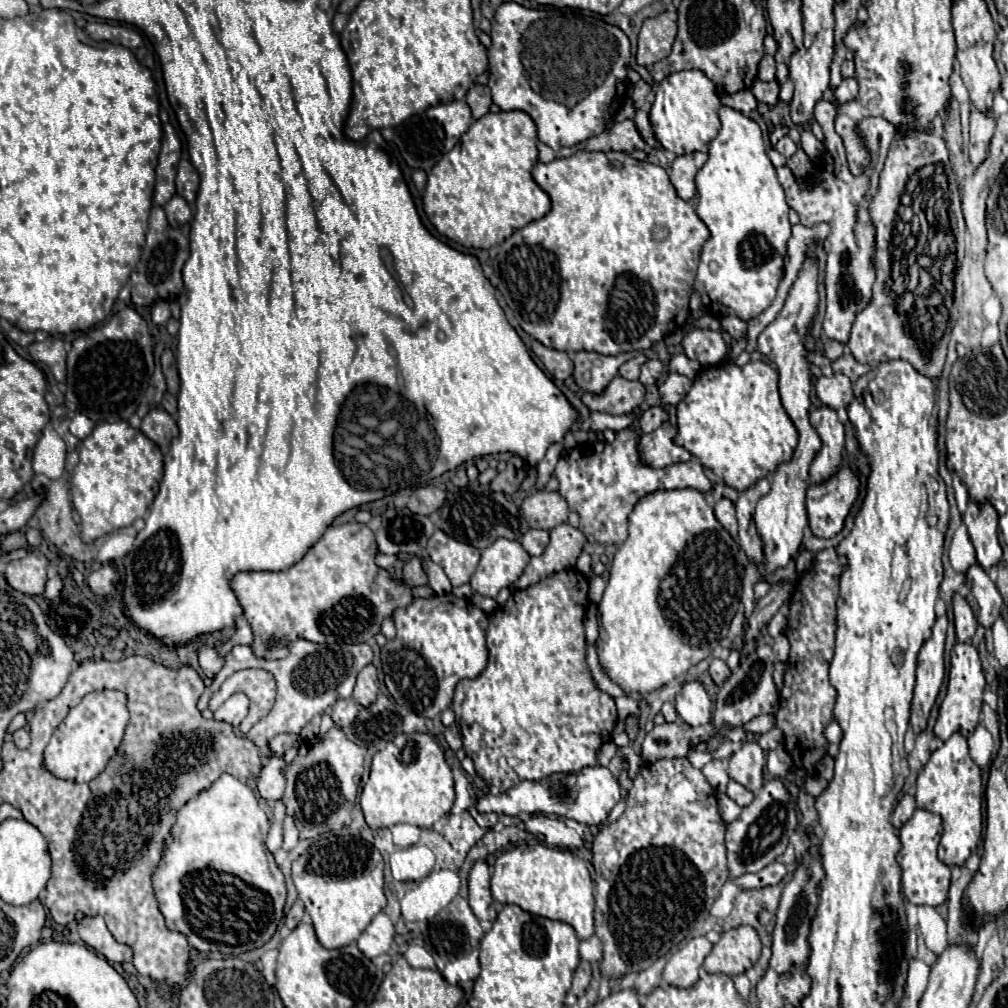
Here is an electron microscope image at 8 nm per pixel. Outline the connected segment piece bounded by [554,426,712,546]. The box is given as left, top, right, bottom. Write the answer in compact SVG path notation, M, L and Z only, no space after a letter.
M630 426L626 430L616 432L614 442L596 442L592 446L578 446L574 450L570 450L566 456L560 458L554 476L560 482L560 494L564 496L564 500L568 502L570 510L576 510L580 516L580 532L586 536L588 542L596 542L602 546L612 546L612 544L622 544L628 538L628 514L632 512L634 504L644 496L650 494L654 490L674 490L674 488L696 488L702 492L712 490L712 482L704 476L704 470L700 464L696 462L678 462L666 468L652 468L648 464L644 464L640 460L638 454L638 442L640 442L640 434Z

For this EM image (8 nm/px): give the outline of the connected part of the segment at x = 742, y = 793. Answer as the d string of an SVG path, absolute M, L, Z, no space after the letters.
M730 780L726 792L728 792L728 796L730 796L738 806L748 806L748 804L754 800L754 794L752 794L748 788L744 788L742 784L734 782L734 780Z

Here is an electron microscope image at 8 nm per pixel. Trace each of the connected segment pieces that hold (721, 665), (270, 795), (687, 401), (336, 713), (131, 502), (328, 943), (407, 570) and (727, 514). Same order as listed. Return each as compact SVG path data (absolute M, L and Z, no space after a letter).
M716 658L712 664L710 664L710 676L712 676L712 680L716 682L716 686L722 686L724 682L726 682L726 678L730 676L730 668L728 668L728 664L724 662L724 660L720 660L720 658Z
M272 756L268 760L268 764L264 766L260 778L258 778L258 792L264 800L272 802L272 800L280 800L286 788L286 778L284 778L284 770L288 768L288 762L284 762L284 758Z
M748 362L744 368L734 364L708 366L694 380L688 396L678 404L678 436L676 442L690 454L698 456L702 466L710 468L722 482L738 492L754 486L760 478L770 476L780 464L792 458L796 448L796 426L780 404L778 374L764 362Z
M340 698L340 700L336 702L334 710L332 710L332 720L334 720L336 726L340 726L340 728L350 726L350 724L356 720L356 716L358 716L358 706L356 706L356 702L354 702L352 698L348 698L348 700Z
M126 420L120 422L102 422L94 428L94 432L82 440L80 446L80 462L72 472L72 504L82 518L82 540L92 542L108 532L132 526L132 522L146 514L152 498L158 492L162 480L162 452L160 448L146 438L140 430L132 428Z
M324 836L314 842L292 864L292 880L324 948L342 948L356 942L370 920L386 906L382 854L356 836Z
M412 556L406 564L404 564L404 582L408 582L410 586L420 586L428 582L428 576L422 568L422 558L420 556Z
M720 498L714 504L714 514L716 520L732 534L732 538L736 538L736 530L738 530L738 522L736 522L736 514L734 514L734 504L728 498Z

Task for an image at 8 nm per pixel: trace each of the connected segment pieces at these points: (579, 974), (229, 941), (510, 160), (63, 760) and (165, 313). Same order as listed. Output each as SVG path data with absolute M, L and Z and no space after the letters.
M582 960L582 962L580 962L580 966L578 966L578 968L576 968L576 972L574 972L572 992L574 992L576 996L582 996L582 994L586 992L586 988L588 988L590 980L592 980L592 966L590 966L590 962Z
M222 774L210 790L198 794L184 810L180 810L176 826L172 828L172 840L168 840L156 870L156 898L160 902L160 912L166 918L166 926L188 936L192 948L238 956L264 946L274 936L284 914L286 884L282 870L276 866L272 852L264 844L268 830L270 822L258 806L256 794L230 774Z
M522 110L498 114L490 112L484 118L478 118L460 138L460 142L448 154L444 154L444 158L440 158L440 162L428 174L422 202L424 212L436 230L468 248L492 248L510 238L514 230L520 230L528 222L542 218L550 210L550 198L532 178L532 168L538 162L536 142L536 124Z
M100 690L84 696L81 702L72 708L64 722L54 730L50 744L46 746L44 762L52 774L58 778L68 778L74 782L90 782L116 754L116 746L128 724L128 710L124 694L116 690Z
M164 300L154 302L154 306L152 306L152 322L162 326L162 324L168 322L168 318L170 318L170 306L168 306L168 302L164 302Z

